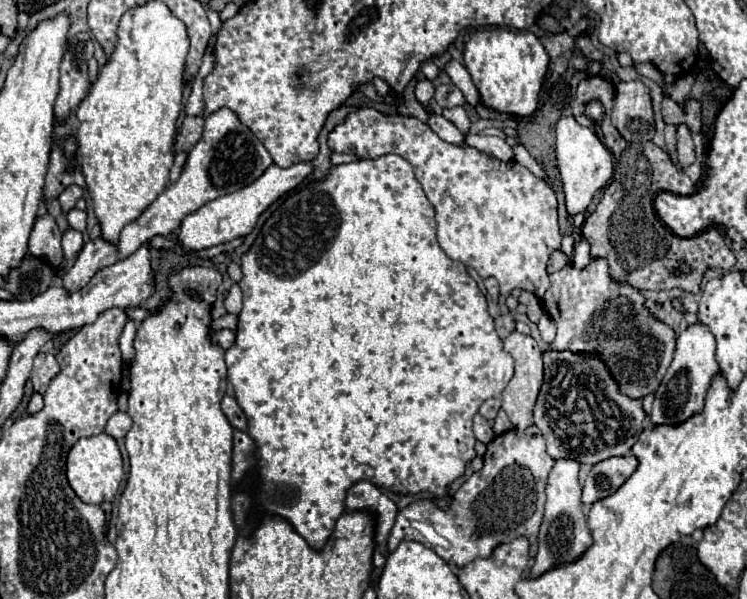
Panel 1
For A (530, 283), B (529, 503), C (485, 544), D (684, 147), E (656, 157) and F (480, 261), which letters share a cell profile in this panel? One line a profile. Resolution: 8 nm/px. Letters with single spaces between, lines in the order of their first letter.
A F
B C
D
E

